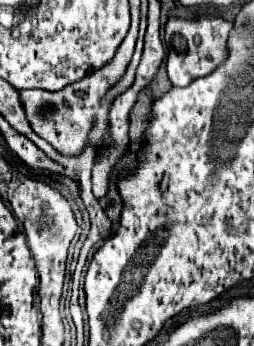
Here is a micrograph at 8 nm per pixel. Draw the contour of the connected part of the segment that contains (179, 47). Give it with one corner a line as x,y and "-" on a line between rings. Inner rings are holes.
170,18
166,24
164,48
166,48
166,70
168,78
174,86
188,86
192,80
208,76
216,70
216,66
224,64
228,58
228,36
232,30
232,22
222,18
200,18
200,20
180,20
-
196,36
200,44
196,46

